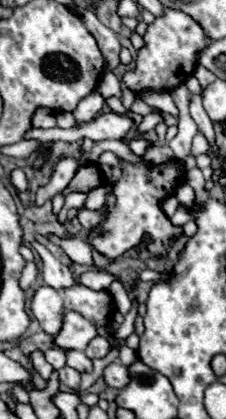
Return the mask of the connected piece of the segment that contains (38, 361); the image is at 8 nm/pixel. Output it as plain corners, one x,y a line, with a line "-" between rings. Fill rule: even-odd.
40,351
32,353
32,363
34,363
36,373
38,373
42,379
46,379
46,381
48,381
48,377
50,377
50,373
52,373
54,369
52,369
52,365
50,365
50,363
46,363
46,361
44,361
44,357
42,357
42,353
40,353

